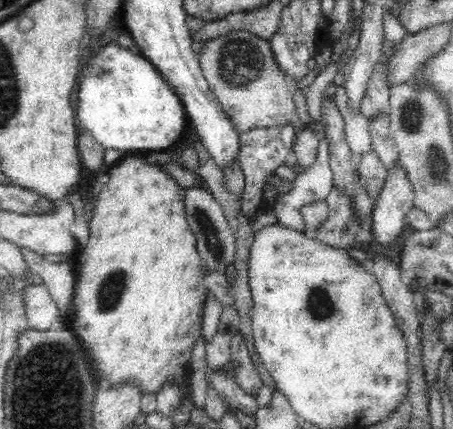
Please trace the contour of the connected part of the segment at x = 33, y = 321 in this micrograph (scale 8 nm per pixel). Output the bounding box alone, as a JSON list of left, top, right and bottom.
[22,283,59,331]

